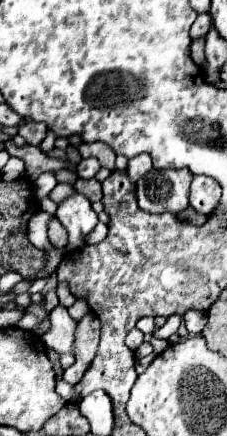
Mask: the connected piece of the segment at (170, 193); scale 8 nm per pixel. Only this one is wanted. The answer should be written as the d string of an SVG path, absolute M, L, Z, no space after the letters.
M149 170L135 184L139 208L149 214L177 214L189 206L189 184L193 174L181 170Z

